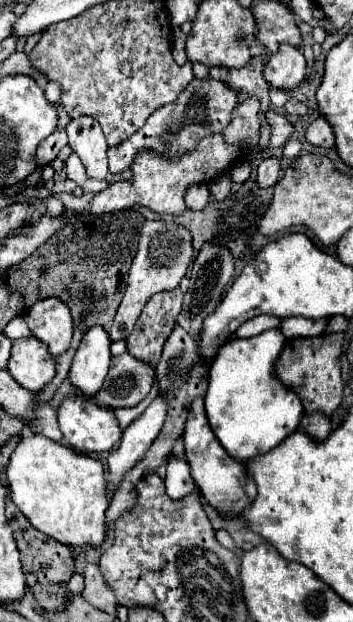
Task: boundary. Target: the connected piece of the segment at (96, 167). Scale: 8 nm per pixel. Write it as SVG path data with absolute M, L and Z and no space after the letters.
M90 117L72 119L66 127L70 147L82 159L88 177L104 181L108 175L108 159L106 159L106 137L100 129L100 123Z

